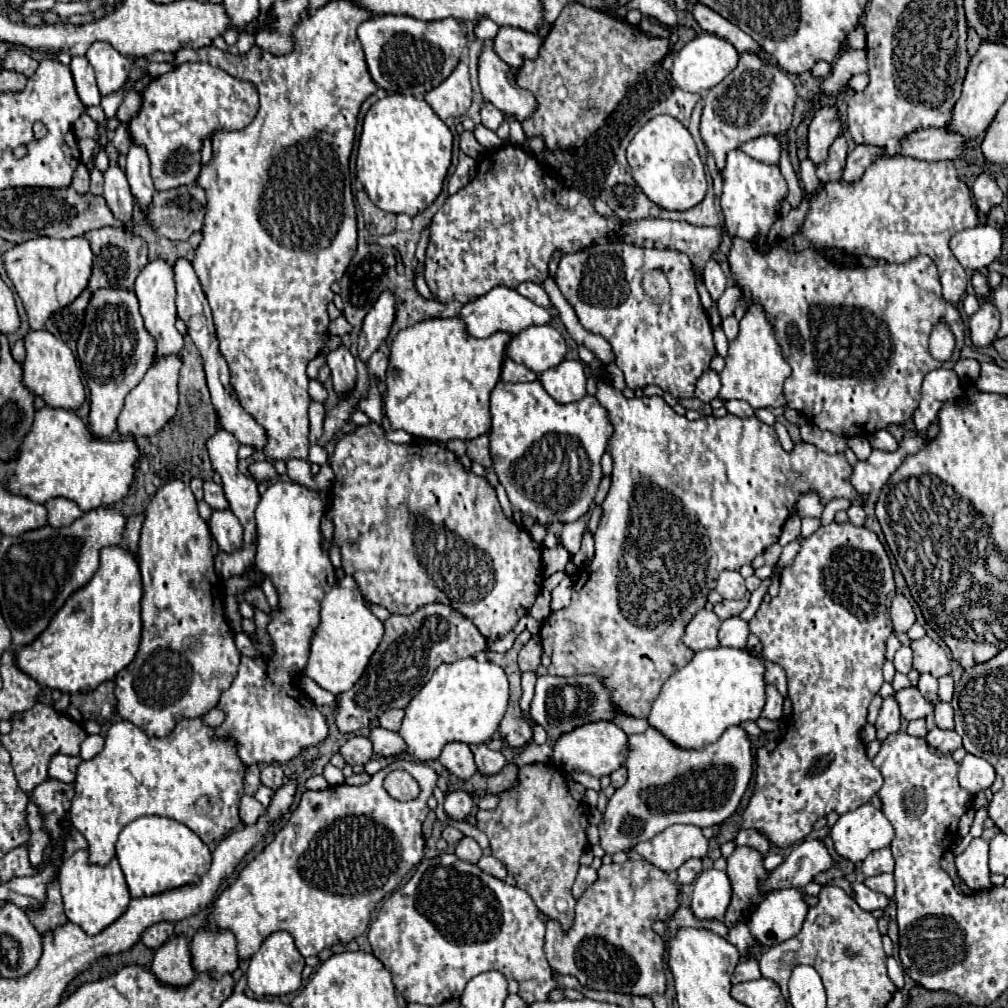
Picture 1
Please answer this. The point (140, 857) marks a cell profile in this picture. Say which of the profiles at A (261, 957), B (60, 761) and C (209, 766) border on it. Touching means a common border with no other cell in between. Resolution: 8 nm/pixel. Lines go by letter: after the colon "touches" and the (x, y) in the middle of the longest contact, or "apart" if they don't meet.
A: apart
B: apart
C: touches (165, 817)

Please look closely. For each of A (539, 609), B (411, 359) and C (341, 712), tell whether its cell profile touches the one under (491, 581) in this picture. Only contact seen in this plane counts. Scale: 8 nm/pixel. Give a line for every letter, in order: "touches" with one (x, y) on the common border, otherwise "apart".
A: touches (534, 601)
B: touches (437, 441)
C: touches (453, 609)

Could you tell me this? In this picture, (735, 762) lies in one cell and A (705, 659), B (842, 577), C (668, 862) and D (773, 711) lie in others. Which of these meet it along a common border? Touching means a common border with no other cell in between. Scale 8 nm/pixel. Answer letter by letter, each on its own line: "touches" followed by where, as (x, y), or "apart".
A: touches (686, 747)
B: touches (754, 763)
C: touches (665, 828)
D: apart

